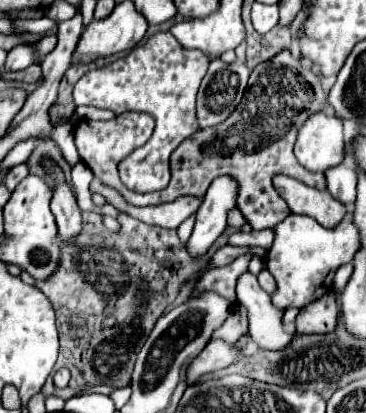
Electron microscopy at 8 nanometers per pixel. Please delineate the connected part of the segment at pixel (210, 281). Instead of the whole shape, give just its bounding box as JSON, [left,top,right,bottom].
[191,252,255,306]

